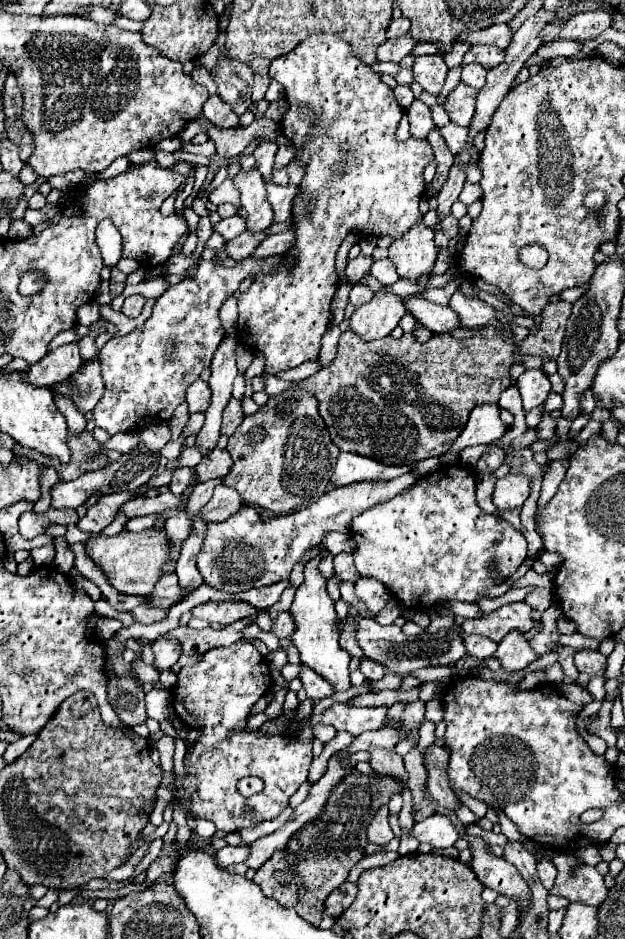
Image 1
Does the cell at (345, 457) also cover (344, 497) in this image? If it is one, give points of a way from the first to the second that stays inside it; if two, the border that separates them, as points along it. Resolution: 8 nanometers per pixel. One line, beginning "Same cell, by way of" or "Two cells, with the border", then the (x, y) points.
Two cells, with the border (330, 487), (344, 487), (350, 484), (357, 484), (358, 482), (389, 482), (394, 480), (394, 478), (411, 473)

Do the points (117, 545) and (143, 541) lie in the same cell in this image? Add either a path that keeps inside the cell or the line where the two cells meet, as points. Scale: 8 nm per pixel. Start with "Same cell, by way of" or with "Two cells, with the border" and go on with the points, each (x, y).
Same cell, by way of (131, 546)

